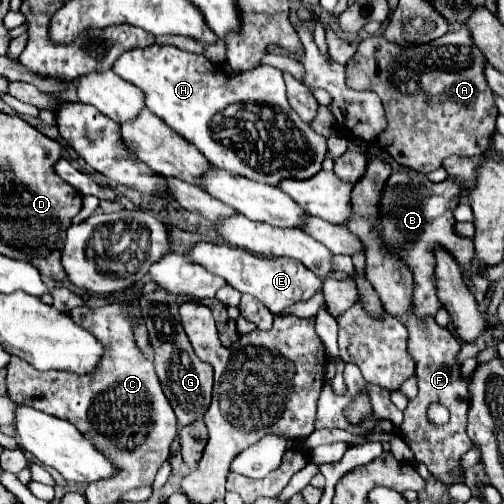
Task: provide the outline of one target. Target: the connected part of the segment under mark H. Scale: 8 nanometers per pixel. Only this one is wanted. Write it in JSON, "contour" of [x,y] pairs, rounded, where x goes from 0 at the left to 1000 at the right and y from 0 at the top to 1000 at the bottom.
{"contour":[[[304,87],[244,107],[236,123],[228,123],[224,143],[280,175],[288,183],[292,214],[308,230],[315,230],[335,254],[343,254],[355,270],[363,270],[387,294],[395,294],[407,306],[407,313],[431,333],[538,369],[550,369],[565,353],[609,357],[637,341],[649,306],[649,274],[621,262],[617,250],[601,242],[585,226],[585,218],[577,218],[565,194],[562,147],[542,131],[510,131],[466,155],[454,155],[435,127],[415,123],[407,111],[391,111],[347,91]]]}

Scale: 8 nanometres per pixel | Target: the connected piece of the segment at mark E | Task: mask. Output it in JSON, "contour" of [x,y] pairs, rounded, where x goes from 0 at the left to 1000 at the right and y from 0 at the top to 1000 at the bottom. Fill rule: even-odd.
{"contour":[[[411,480],[387,484],[375,508],[415,540],[446,552],[478,583],[498,583],[510,595],[518,595],[542,623],[593,595],[613,595],[625,579],[637,575],[637,556],[625,552],[617,536],[609,536],[597,520],[585,520],[581,512],[518,512],[478,492],[462,492],[450,484],[431,488]]]}

